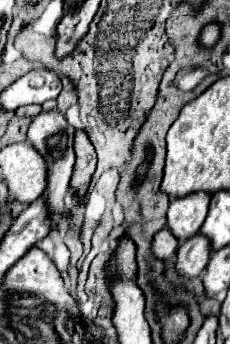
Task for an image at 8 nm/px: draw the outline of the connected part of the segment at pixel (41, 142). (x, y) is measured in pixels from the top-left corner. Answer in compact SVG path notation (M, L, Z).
M42 112L38 114L30 128L28 128L28 134L26 134L26 142L30 142L40 154L42 158L46 160L46 170L48 170L48 186L44 190L44 200L46 200L46 206L50 206L50 212L52 212L52 228L50 230L58 230L64 234L64 224L70 226L70 220L72 220L72 214L70 210L66 208L64 204L64 198L66 194L70 192L70 178L72 178L72 170L74 170L74 148L72 148L72 140L74 140L74 128L64 120L64 116L60 112Z

